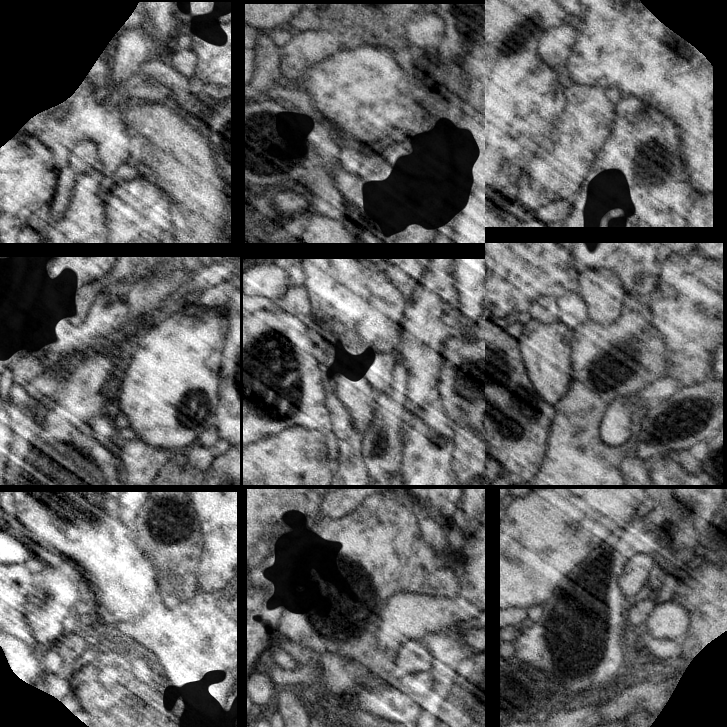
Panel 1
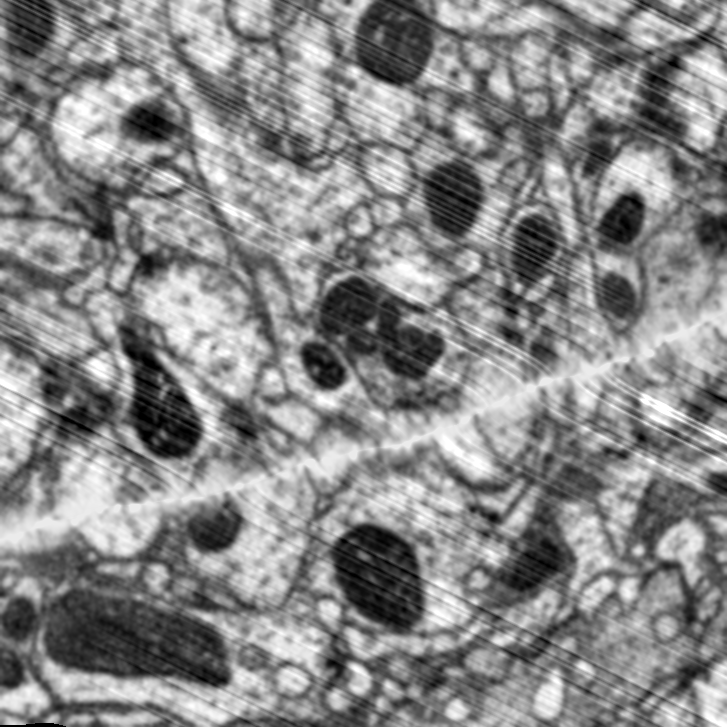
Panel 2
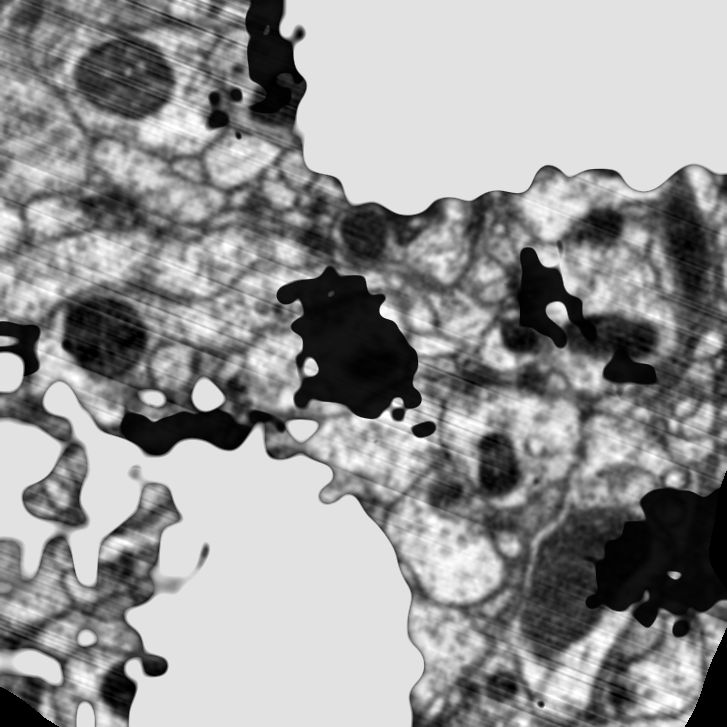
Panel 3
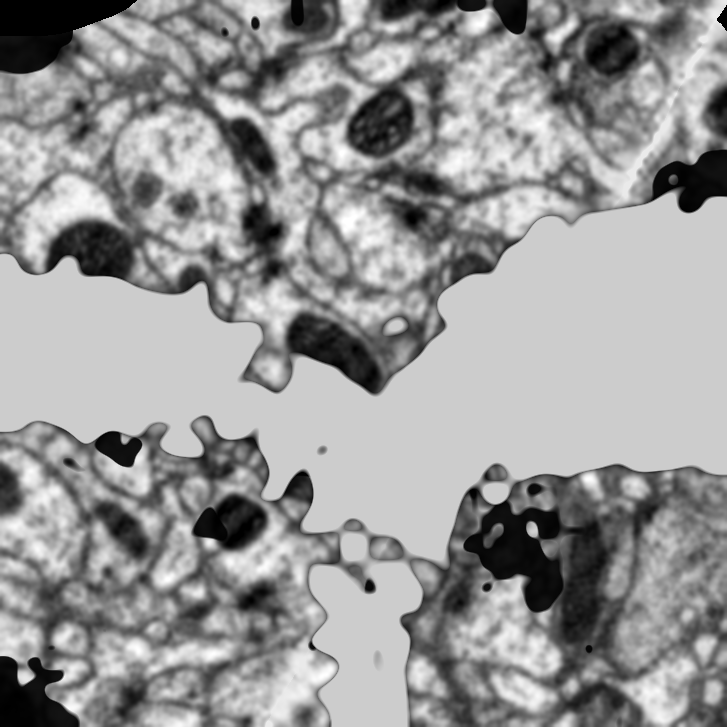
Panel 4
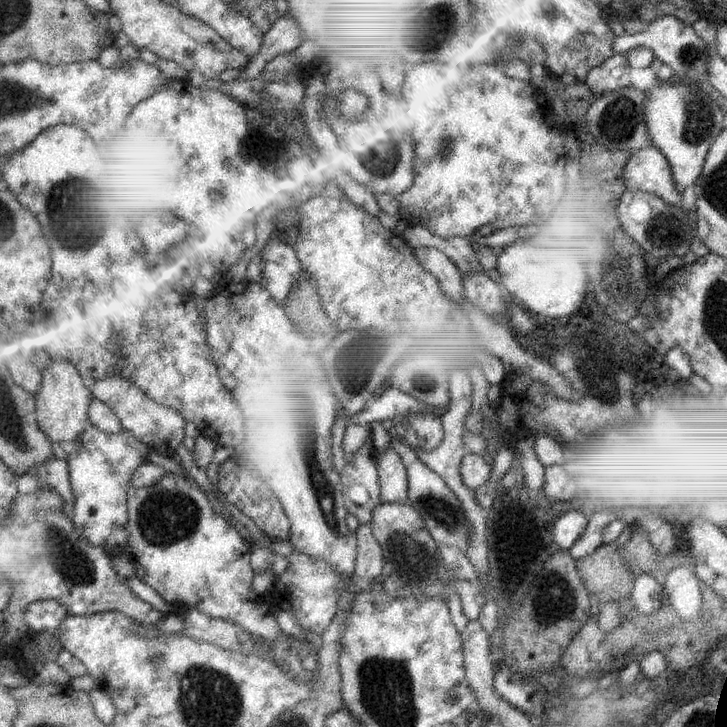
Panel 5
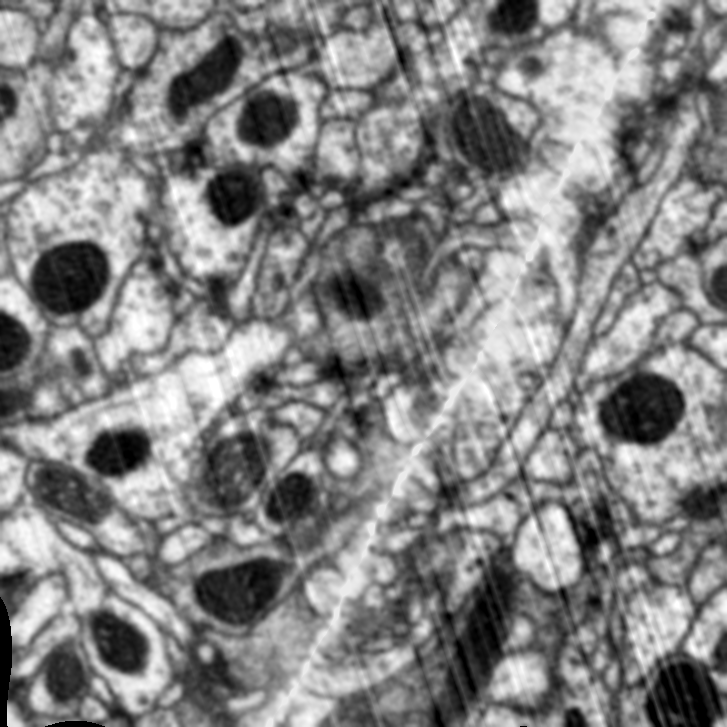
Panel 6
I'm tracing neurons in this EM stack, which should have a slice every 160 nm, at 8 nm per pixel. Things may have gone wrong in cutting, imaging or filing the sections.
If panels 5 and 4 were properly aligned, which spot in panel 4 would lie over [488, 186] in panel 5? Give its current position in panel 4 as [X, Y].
[492, 138]

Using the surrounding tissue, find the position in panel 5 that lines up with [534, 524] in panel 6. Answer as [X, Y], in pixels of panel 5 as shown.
[536, 288]

